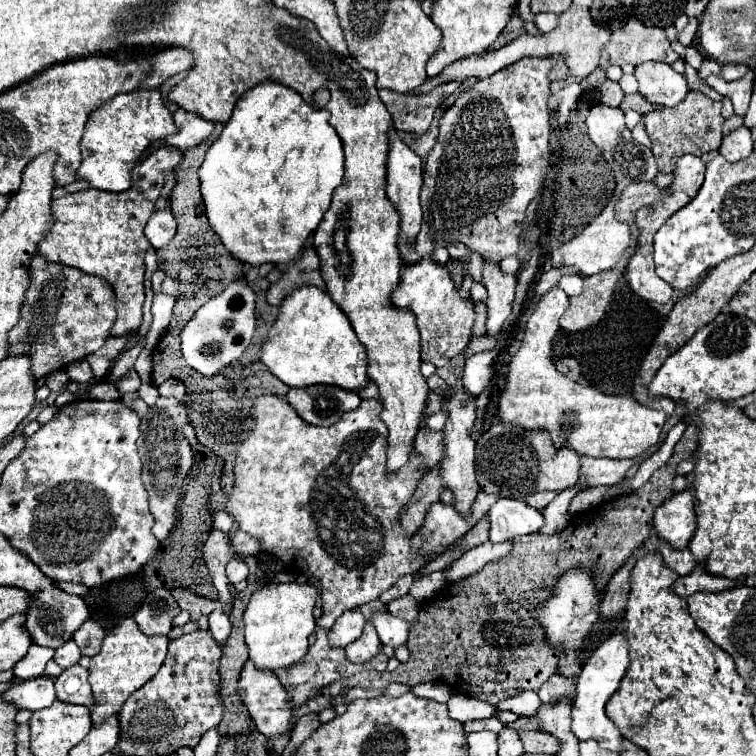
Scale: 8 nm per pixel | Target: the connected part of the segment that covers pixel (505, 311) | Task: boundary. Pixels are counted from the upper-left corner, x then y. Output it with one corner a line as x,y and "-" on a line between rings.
484,262
482,270
482,284
488,290
488,336
494,336
500,332
502,324
512,312
512,300
514,300
514,288
516,278
512,274
504,274
500,270
500,264
496,262

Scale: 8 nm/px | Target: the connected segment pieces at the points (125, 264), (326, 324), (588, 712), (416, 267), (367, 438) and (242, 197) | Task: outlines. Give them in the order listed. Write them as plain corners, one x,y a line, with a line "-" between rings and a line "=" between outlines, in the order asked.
174,146
158,148
150,158
132,168
132,186
124,192
100,192
94,188
64,194
52,200
52,228
38,244
38,254
48,262
66,264
86,274
106,278
116,294
116,320
110,330
112,336
136,332
142,324
144,304
144,254
150,246
144,236
144,226
154,212
154,202
164,188
166,176
174,174
182,154
=
298,286
284,298
262,346
260,360
290,388
332,384
344,390
362,390
368,384
364,346
358,342
346,314
318,286
=
618,632
612,638
608,638
602,646
594,650
590,660
584,664
580,676
578,676
578,696
572,704
572,732
578,740
590,740
594,738
602,748
622,752
624,738
616,724
606,716
604,704
610,700
610,696
618,690
618,684
628,668
628,646
624,640
624,634
=
432,256
422,258
416,264
404,266
400,286
392,294
392,304
398,308
408,308
414,312
418,322
418,332
422,338
422,360
434,366
446,366
452,356
462,352
472,336
472,324
476,318
472,298
462,298
446,264
436,264
=
262,392
254,398
252,430
246,440
236,446
234,488
228,494
226,512
240,530
258,540
264,552
278,556
294,574
318,578
322,588
322,616
316,620
320,628
330,630
338,616
360,604
376,600
384,590
406,574
416,574
422,562
412,554
410,538
400,530
400,510
408,504
416,490
416,476
422,458
412,452
410,462
396,474
386,474
386,436
388,430
380,420
382,404
378,400
362,400
356,410
328,426
312,426
304,422
290,402
274,392
=
274,80
254,86
236,102
222,134
208,148
198,174
208,222
226,250
240,262
260,266
264,262
284,264
294,260
304,240
316,230
324,212
330,208
332,194
342,182
344,152
328,118
328,110
312,108
296,90
276,84

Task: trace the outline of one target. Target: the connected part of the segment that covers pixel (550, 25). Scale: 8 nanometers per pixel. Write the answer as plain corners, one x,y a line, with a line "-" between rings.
536,14
534,16
534,24
540,32
550,32
556,28
556,14

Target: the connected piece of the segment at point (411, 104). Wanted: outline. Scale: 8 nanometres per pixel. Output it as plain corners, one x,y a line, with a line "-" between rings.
456,82
440,84
434,90
430,90
426,94
418,94
418,96
414,96
412,92
410,94
400,94
400,92
392,92
388,88
382,88
380,90
380,100
386,104
388,112
392,114
396,130
424,134
426,130
414,130
414,122
418,126
430,124
432,116
434,116
434,110
454,90
456,90

